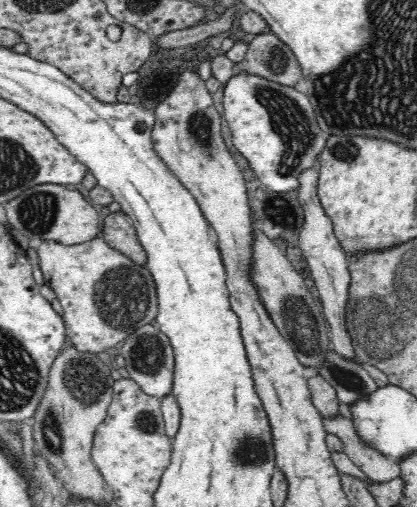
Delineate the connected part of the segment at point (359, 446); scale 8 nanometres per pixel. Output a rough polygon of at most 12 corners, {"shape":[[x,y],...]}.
{"shape":[[324,419],[326,433],[376,484],[400,477],[398,462],[360,438],[352,420]]}

